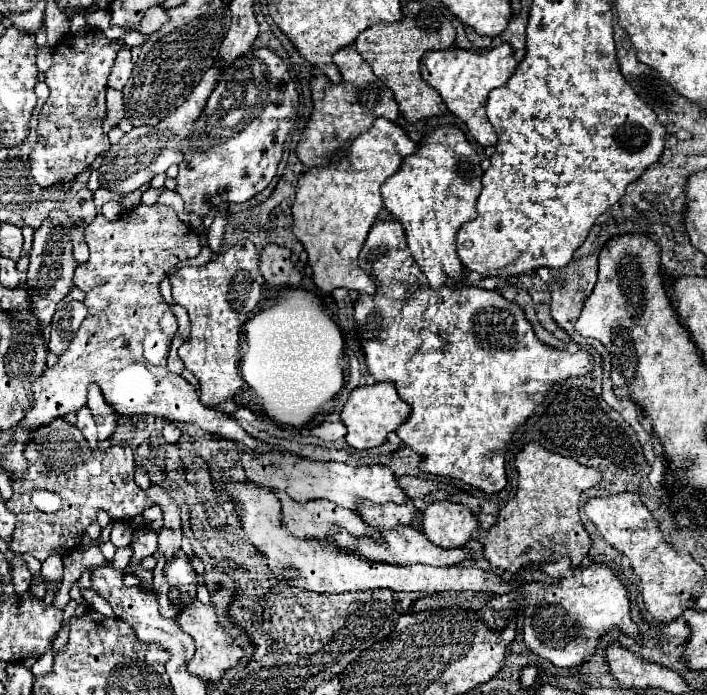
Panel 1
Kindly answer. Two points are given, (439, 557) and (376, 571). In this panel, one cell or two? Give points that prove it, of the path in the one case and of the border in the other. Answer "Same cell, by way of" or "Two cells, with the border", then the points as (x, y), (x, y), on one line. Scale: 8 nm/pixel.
Two cells, with the border (344, 549), (344, 552), (357, 554), (359, 557), (370, 560), (370, 562), (387, 562), (388, 564), (398, 566), (423, 564), (448, 567), (461, 564)

